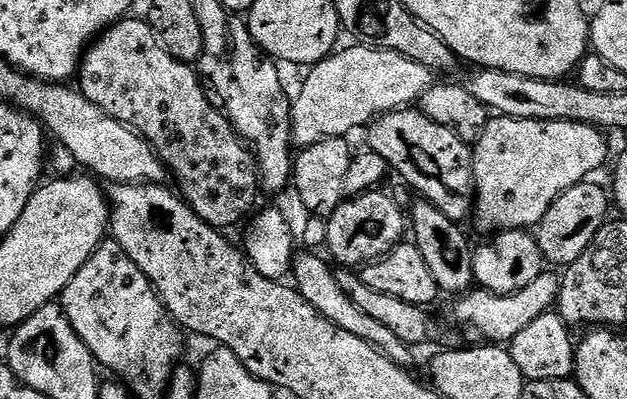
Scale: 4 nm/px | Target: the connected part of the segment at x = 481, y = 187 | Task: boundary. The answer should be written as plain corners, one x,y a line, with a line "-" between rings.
493,116
489,120
488,126
482,131
480,140
475,142
472,150
472,169
476,173
474,182
474,221
476,217
476,225
484,232
484,235
499,233
505,229
527,229
539,225
542,218
546,215
546,211
550,211
550,207
554,203
554,199
558,199
558,195
562,195
562,191
566,191
570,187
574,187
580,181
589,180
604,165
604,160
608,157
608,141
603,132
594,125
586,123
574,123
573,121
539,121
538,119
514,119
513,117

